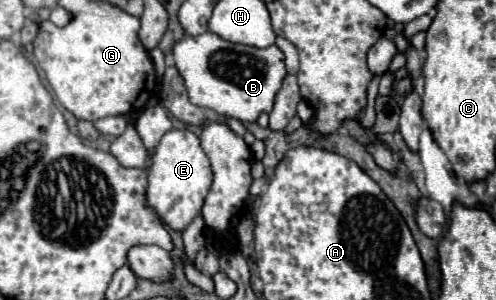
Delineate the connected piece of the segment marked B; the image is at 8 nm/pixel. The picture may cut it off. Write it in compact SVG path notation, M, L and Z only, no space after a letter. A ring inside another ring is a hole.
M212 32L184 36L174 46L174 60L178 72L184 78L192 104L210 108L226 118L236 118L240 122L256 122L262 112L270 114L282 80L286 78L284 54L278 46L254 48L232 44Z

